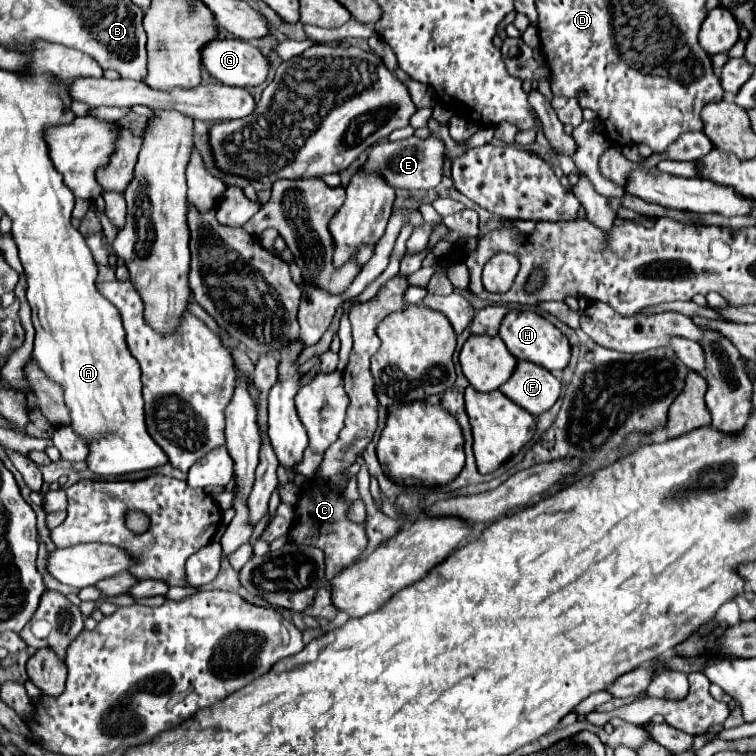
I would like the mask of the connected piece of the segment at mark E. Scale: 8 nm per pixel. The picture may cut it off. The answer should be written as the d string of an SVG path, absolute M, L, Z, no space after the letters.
M411 136L399 142L383 142L371 148L367 162L363 164L365 172L377 172L381 178L387 180L393 188L407 188L407 190L429 190L435 188L443 178L443 152L445 146L439 138L431 136L421 140Z

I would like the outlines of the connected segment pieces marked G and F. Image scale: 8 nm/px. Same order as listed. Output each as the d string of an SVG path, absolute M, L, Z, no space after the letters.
M211 40L203 46L201 66L227 86L257 86L263 84L269 72L269 60L249 42Z
M519 362L513 376L501 384L499 390L533 416L539 416L557 402L561 394L561 382L543 366Z

